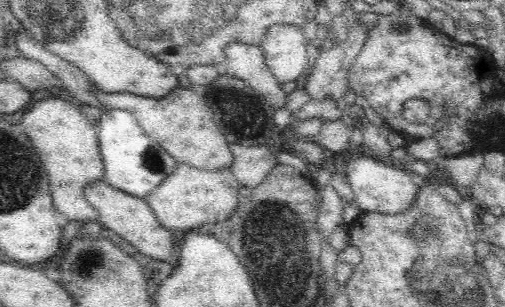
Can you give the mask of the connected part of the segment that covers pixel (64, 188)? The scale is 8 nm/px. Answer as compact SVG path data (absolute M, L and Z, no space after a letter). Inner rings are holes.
M53 95L33 102L24 111L21 125L45 167L55 210L71 223L95 223L98 213L85 200L84 192L87 185L103 181L104 163L96 125L87 120L76 102L67 102Z

